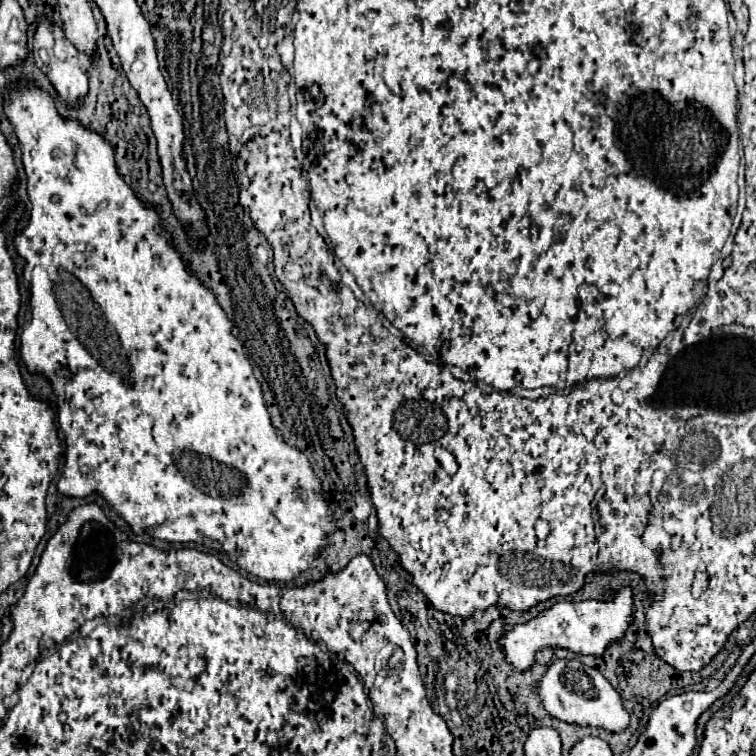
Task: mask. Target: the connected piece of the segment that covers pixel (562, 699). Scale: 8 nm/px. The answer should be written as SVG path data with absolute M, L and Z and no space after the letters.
M556 659L538 681L538 695L542 699L542 707L564 723L604 727L614 733L624 731L630 723L618 691L602 677L600 671L582 665L578 659Z

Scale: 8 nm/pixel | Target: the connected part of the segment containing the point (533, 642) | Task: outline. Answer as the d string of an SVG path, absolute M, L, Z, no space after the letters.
M622 589L612 603L598 601L582 601L582 603L566 603L560 601L552 605L548 611L538 615L534 621L524 625L506 627L500 645L504 645L506 661L516 669L524 671L532 665L536 653L546 647L566 647L574 653L582 655L600 655L610 643L618 641L632 621L632 593L630 589Z

